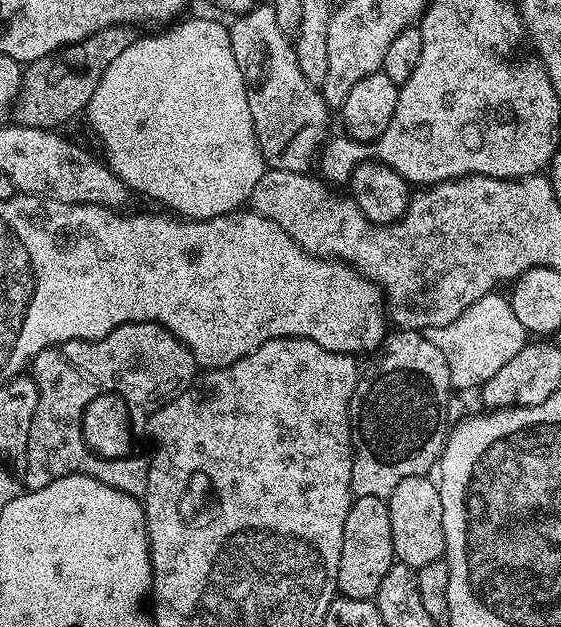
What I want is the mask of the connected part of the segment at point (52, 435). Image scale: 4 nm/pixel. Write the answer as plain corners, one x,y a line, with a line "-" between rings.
128,322
115,328
107,336
83,342
64,342
58,346
48,346
43,352
33,357
31,377
37,386
37,407
31,420
31,432
27,436
27,468
25,469
25,486
38,490
50,486
68,474
80,476
86,474
107,484
112,490
121,490
130,499
141,500
145,497
150,463
132,462
131,452
117,456
107,456
91,446
85,434
85,418
89,408
101,398
115,398
125,410
127,424
127,449
132,451
141,442
141,433
147,430
149,417
160,410
165,403
177,394
189,389
198,377
199,367
188,350
177,337
157,322

